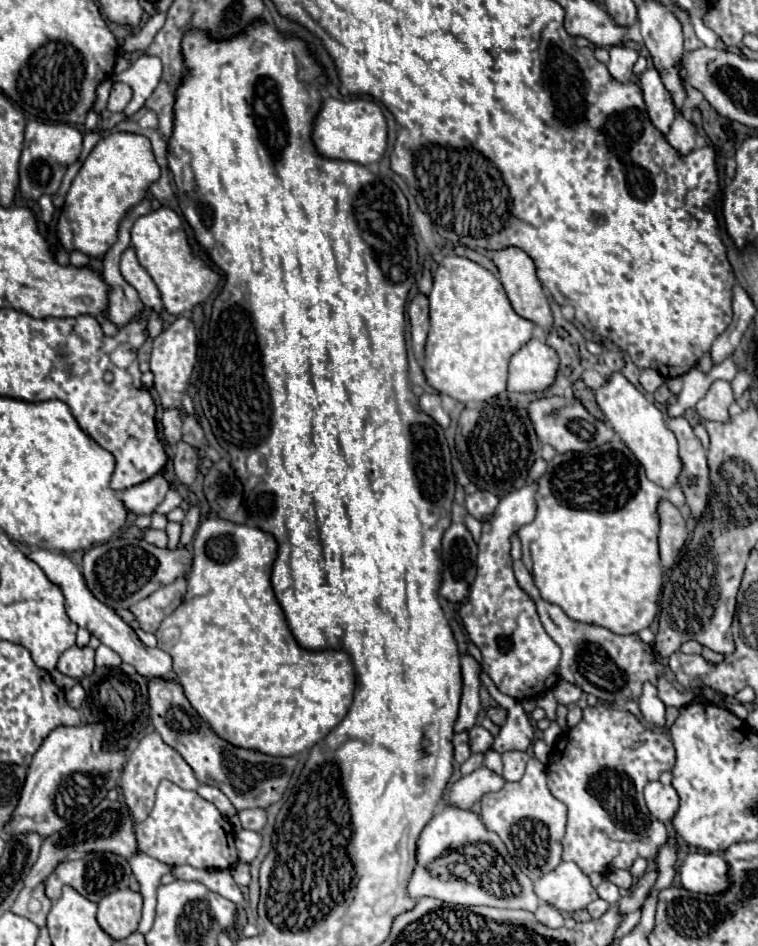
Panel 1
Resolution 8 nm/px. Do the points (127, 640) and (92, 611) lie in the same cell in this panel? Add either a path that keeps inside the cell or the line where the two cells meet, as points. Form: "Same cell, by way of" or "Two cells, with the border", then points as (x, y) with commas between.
Same cell, by way of (108, 630)

